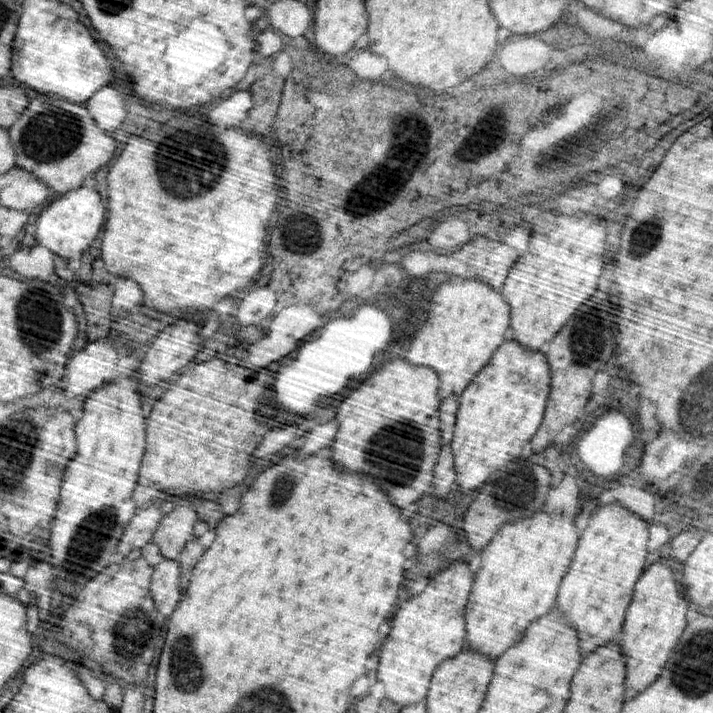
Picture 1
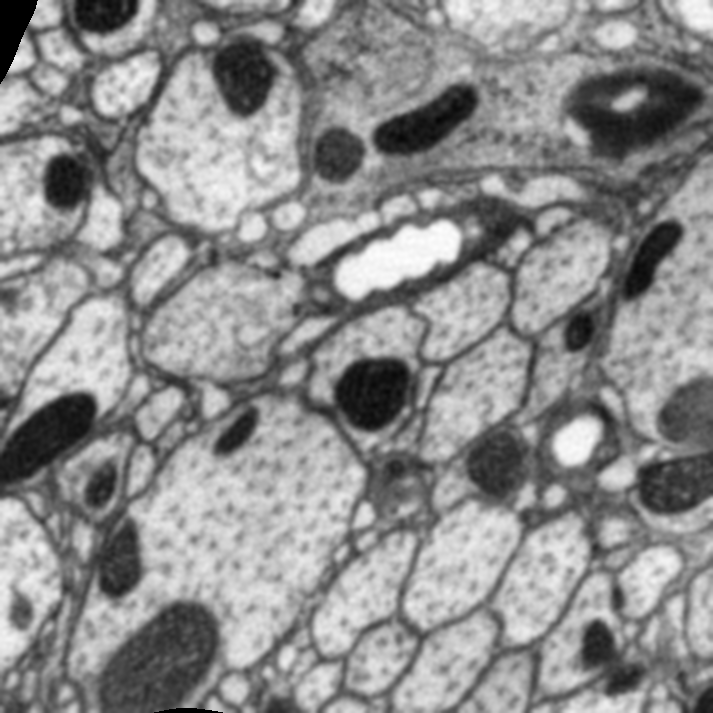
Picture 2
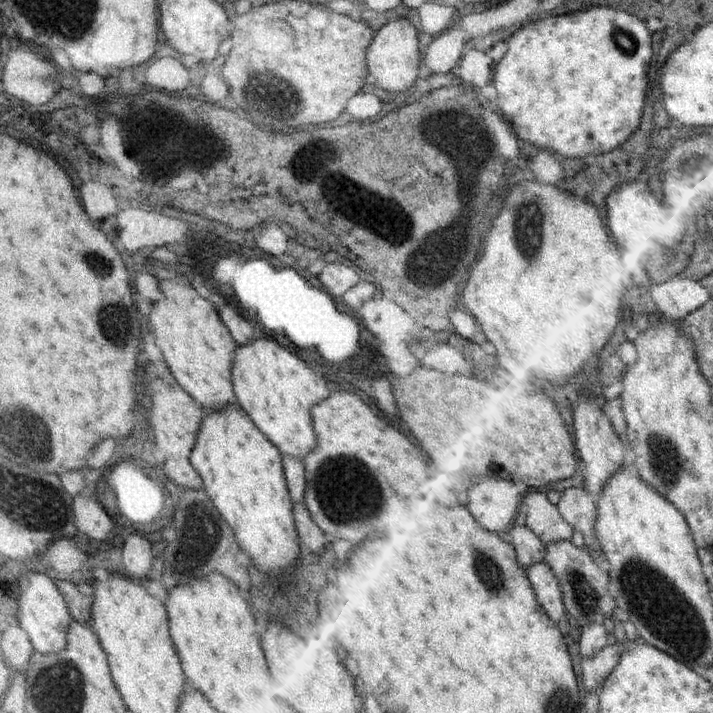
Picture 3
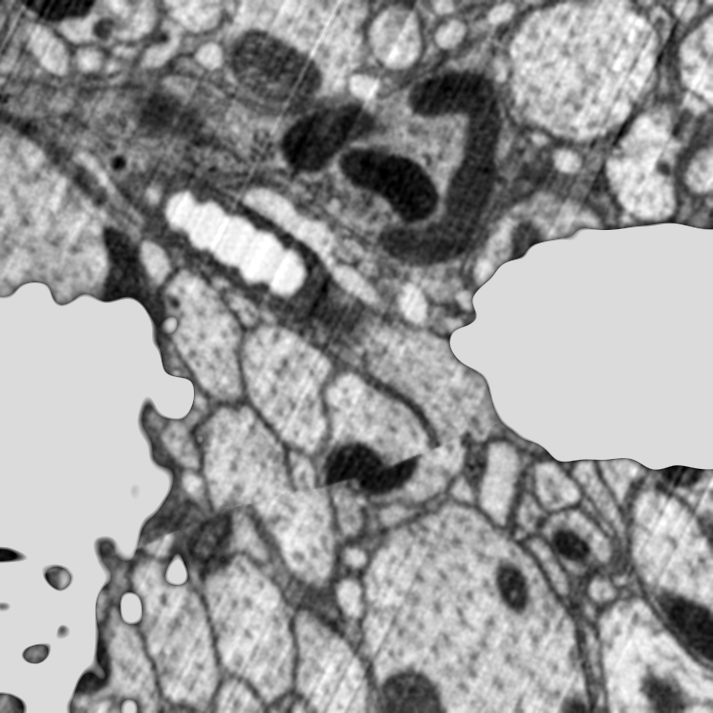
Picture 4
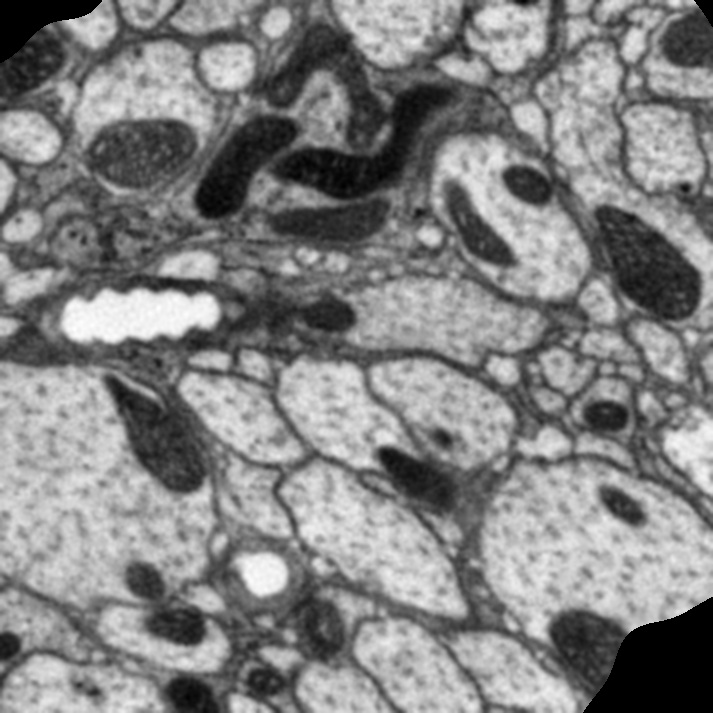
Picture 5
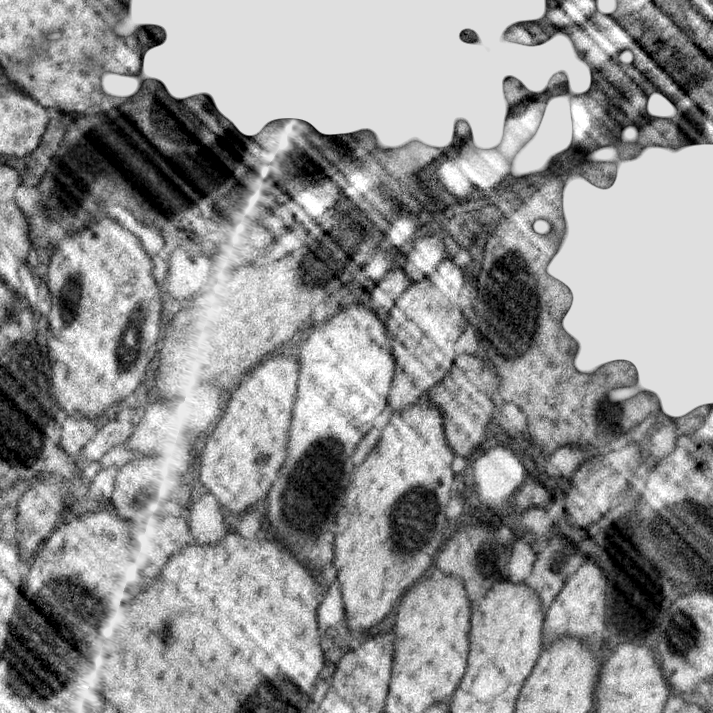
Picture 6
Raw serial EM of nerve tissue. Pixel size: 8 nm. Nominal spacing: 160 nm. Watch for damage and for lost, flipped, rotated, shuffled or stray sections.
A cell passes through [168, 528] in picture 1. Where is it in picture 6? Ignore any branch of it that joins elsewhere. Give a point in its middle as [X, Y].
[164, 426]

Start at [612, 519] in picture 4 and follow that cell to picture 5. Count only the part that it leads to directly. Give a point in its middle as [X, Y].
[603, 343]

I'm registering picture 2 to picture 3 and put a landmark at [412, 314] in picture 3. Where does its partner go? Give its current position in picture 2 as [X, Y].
[339, 215]

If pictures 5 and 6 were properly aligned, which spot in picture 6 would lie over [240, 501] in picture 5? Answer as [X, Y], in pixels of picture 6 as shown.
[482, 382]

